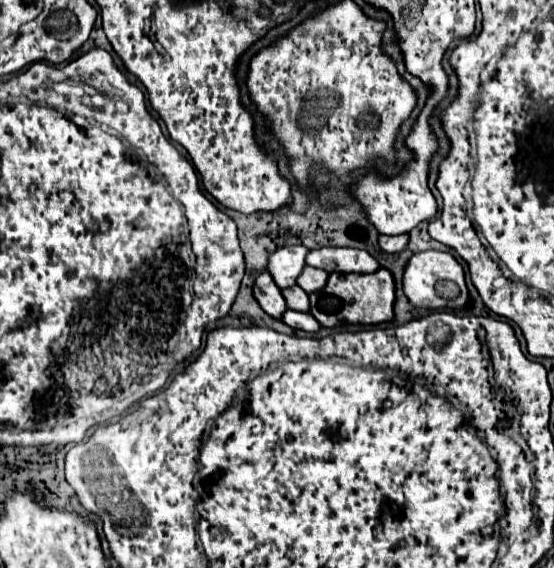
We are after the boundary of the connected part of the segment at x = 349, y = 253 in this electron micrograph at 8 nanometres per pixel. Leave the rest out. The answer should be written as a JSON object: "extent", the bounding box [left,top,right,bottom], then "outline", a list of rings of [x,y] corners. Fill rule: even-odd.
{"extent":[307,247,379,273],"outline":[[[319,247],[307,255],[307,265],[319,267],[327,273],[373,273],[379,269],[375,257],[361,249],[349,247]]]}

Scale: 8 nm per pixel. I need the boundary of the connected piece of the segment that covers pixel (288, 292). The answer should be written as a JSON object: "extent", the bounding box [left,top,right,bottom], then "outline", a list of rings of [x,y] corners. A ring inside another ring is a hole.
{"extent":[281,285,309,313],"outline":[[[299,285],[289,287],[289,289],[281,289],[281,293],[283,293],[285,303],[287,303],[289,309],[301,311],[301,313],[309,311],[309,297],[307,297],[307,293]]]}

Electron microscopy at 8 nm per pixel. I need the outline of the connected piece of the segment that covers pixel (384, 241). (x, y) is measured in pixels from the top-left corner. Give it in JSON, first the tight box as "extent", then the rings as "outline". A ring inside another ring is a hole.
{"extent":[379,235,409,253],"outline":[[[379,235],[379,247],[385,253],[399,253],[407,247],[409,235]]]}

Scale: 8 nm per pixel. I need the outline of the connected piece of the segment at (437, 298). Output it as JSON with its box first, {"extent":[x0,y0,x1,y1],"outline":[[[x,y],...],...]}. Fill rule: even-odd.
{"extent":[403,251,469,309],"outline":[[[421,251],[413,255],[403,271],[403,293],[415,307],[425,309],[455,309],[463,307],[469,301],[469,293],[465,287],[465,273],[459,261],[443,251]]]}

